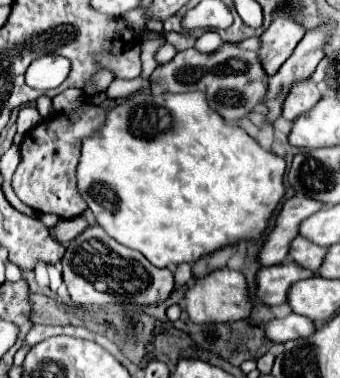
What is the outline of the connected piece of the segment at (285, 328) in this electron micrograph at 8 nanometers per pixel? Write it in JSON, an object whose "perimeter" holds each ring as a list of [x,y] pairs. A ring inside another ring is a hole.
{"perimeter":[[[290,313],[284,319],[272,319],[264,325],[264,333],[270,341],[290,341],[290,339],[300,339],[308,337],[314,331],[314,323],[308,317],[300,317],[296,313]]]}

